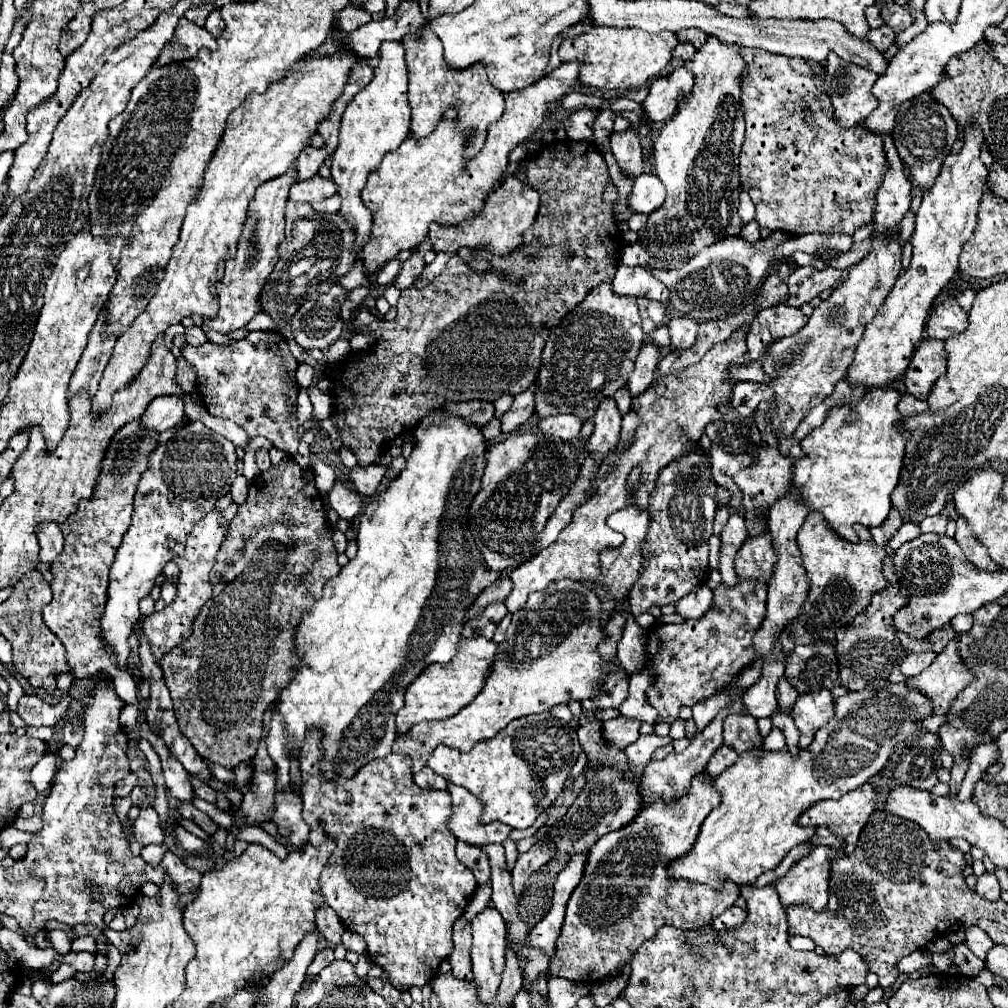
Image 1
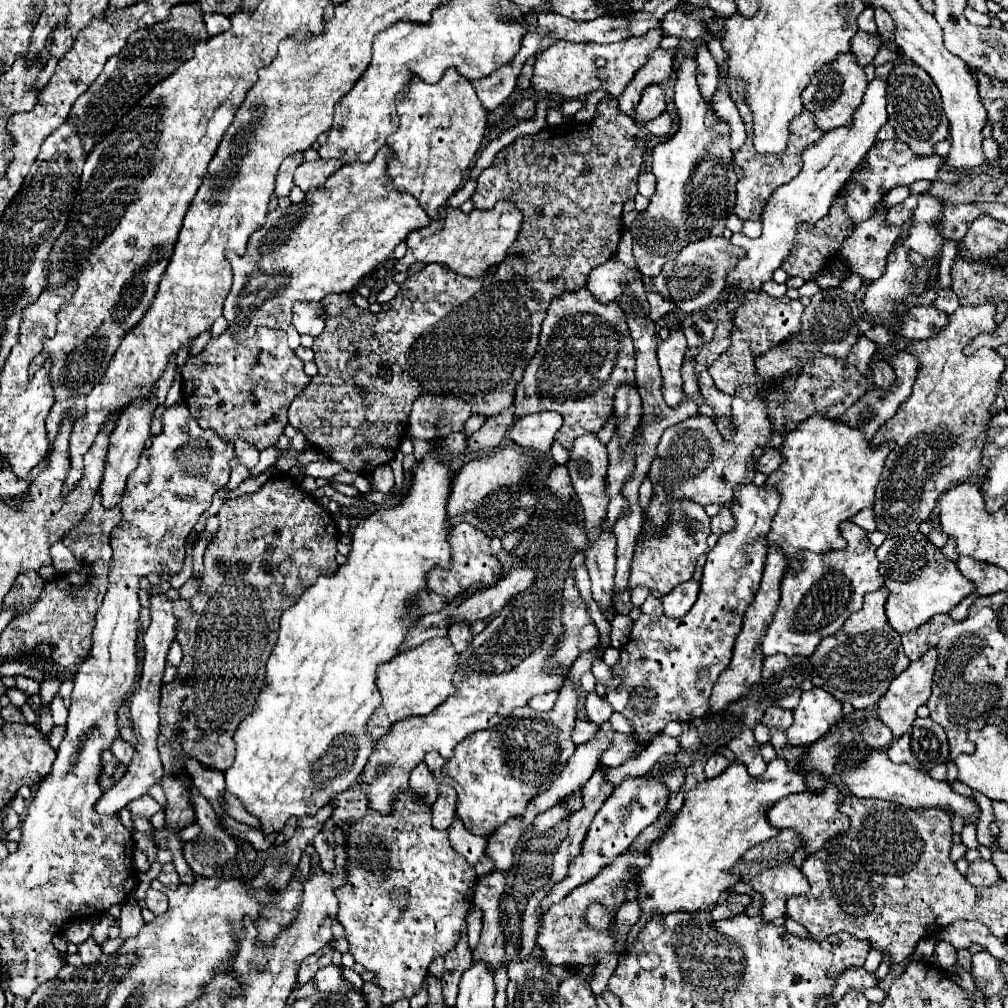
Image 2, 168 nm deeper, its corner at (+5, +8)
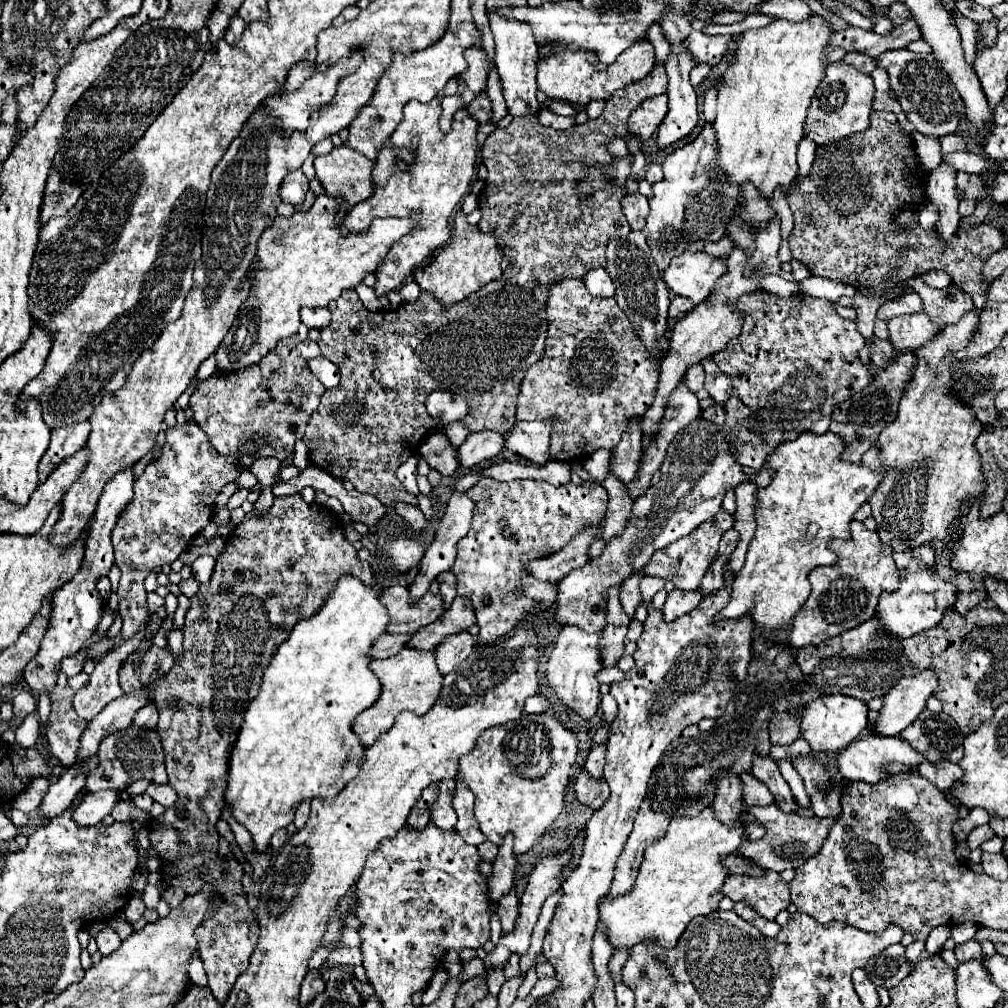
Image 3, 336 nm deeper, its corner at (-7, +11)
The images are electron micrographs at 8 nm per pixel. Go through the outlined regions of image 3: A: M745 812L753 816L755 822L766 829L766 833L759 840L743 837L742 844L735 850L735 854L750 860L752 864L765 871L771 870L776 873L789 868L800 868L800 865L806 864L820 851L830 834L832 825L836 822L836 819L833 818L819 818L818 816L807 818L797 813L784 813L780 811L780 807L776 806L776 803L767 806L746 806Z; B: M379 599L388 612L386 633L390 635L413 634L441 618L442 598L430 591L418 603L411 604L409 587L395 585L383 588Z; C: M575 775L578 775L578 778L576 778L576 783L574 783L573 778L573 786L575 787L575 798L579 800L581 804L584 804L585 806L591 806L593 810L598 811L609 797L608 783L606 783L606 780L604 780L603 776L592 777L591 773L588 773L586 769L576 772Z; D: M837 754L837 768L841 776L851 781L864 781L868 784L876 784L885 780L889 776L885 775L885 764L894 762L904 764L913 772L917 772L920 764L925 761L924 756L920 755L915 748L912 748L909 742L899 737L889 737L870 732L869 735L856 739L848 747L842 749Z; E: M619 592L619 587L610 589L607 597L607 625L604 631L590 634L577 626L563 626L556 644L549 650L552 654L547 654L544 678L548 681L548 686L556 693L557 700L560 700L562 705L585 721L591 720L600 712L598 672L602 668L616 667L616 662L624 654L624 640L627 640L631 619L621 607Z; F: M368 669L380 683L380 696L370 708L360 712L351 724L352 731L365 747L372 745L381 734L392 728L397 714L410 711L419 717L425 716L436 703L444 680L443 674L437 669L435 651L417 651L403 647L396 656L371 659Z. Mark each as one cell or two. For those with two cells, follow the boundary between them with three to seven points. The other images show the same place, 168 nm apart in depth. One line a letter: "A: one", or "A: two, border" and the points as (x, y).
A: one
B: one
C: one
D: one
E: two, border (600, 634), (596, 643), (600, 651), (598, 657), (602, 667)
F: one

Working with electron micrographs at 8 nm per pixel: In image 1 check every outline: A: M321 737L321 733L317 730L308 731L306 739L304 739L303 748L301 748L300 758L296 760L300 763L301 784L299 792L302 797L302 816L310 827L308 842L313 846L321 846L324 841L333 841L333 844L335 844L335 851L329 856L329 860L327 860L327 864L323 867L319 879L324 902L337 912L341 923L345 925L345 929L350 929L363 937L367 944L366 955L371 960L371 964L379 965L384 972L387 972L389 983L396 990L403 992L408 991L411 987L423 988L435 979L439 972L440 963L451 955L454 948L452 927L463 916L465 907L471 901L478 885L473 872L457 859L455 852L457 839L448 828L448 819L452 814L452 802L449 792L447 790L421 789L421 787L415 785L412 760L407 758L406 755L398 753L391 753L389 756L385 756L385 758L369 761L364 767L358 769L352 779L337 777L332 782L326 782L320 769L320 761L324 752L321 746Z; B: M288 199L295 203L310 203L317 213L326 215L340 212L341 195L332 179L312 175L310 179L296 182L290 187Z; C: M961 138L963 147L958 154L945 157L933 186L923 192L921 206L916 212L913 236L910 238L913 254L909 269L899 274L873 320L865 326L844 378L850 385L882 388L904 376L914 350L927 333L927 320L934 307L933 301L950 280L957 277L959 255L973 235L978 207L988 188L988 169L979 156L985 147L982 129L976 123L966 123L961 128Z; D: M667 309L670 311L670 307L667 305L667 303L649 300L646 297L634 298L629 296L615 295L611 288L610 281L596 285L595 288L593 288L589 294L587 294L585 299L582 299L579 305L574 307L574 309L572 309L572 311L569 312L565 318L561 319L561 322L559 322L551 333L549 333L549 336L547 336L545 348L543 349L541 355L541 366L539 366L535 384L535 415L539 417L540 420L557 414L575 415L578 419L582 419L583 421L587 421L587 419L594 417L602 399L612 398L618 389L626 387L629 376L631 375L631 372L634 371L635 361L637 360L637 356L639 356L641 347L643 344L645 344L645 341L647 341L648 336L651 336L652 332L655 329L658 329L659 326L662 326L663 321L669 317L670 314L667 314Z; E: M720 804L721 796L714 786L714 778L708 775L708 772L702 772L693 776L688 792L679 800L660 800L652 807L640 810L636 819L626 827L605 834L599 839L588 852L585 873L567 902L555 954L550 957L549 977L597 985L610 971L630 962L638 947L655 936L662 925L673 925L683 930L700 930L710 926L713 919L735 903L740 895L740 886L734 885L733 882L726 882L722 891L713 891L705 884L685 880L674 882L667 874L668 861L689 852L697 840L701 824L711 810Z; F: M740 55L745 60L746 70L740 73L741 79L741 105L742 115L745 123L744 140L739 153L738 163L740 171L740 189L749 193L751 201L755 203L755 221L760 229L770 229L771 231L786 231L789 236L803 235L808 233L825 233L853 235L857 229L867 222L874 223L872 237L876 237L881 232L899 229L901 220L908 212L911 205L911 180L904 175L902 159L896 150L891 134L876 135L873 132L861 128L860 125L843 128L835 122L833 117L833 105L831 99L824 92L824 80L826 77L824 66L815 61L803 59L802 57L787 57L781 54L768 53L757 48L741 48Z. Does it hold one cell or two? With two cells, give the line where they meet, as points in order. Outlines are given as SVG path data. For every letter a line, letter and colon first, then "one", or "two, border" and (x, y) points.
A: one
B: two, border (337, 192), (323, 199), (310, 204)
C: one
D: two, border (636, 298), (635, 302), (641, 320), (641, 328), (647, 336)
E: one
F: two, border (880, 136), (884, 146), (886, 169), (876, 191), (872, 220)

